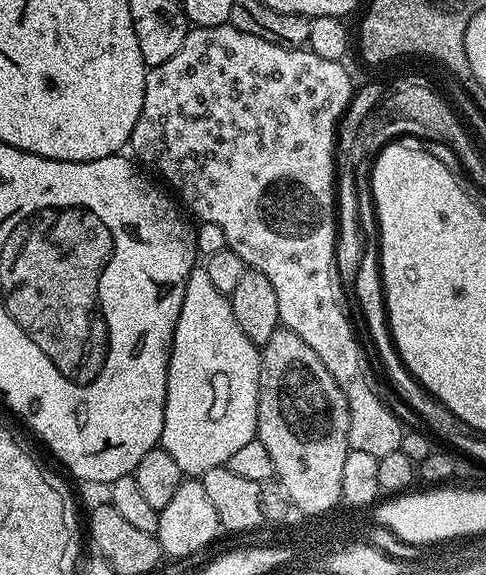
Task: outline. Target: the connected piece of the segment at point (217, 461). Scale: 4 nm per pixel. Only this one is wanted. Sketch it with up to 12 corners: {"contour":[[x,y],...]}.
{"contour":[[195,265],[160,446],[187,476],[257,436],[259,344]]}

